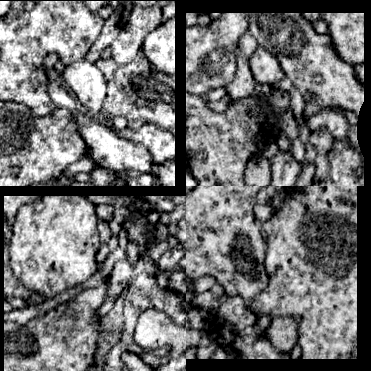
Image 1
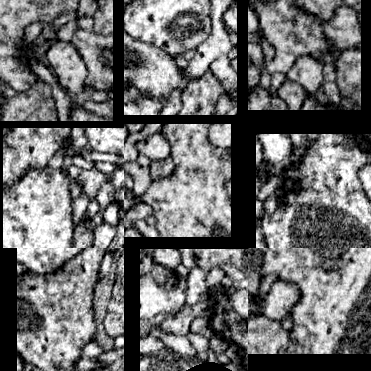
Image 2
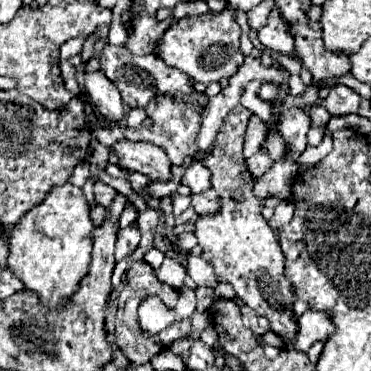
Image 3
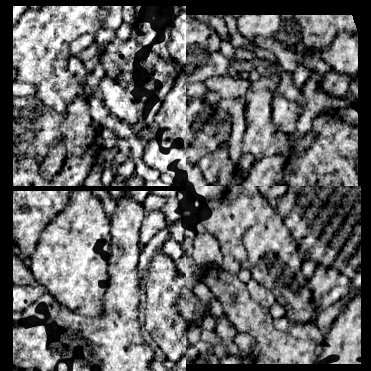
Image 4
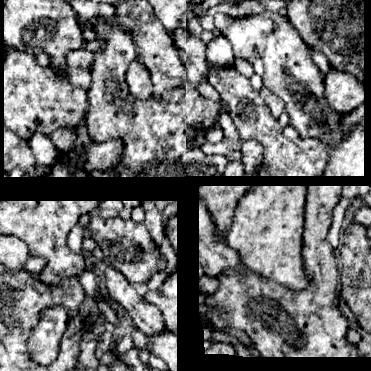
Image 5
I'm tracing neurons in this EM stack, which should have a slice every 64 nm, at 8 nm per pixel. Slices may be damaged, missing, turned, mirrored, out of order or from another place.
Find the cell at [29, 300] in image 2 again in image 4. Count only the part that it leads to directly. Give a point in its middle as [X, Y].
[105, 357]

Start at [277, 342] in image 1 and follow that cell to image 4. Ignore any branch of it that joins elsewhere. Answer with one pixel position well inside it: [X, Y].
[328, 287]

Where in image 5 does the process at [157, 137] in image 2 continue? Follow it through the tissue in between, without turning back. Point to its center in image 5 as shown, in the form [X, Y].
[43, 148]

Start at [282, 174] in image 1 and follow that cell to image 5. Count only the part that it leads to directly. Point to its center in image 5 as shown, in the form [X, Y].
[141, 86]

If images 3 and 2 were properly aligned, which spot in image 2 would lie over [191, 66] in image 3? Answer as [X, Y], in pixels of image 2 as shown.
[156, 40]

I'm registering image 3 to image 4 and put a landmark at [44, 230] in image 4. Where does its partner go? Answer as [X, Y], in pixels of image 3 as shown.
[22, 227]

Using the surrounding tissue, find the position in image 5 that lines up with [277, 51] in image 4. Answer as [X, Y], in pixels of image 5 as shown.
[133, 25]

